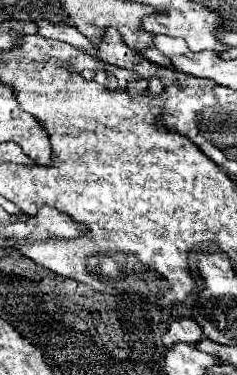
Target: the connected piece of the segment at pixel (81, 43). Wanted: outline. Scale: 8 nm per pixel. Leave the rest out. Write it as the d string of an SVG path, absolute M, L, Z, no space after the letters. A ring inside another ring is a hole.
M46 20L38 22L38 34L42 34L48 40L60 40L60 42L68 42L72 46L76 46L80 52L94 52L96 54L96 46L84 36L80 34L76 28L66 26L66 24L50 24Z

